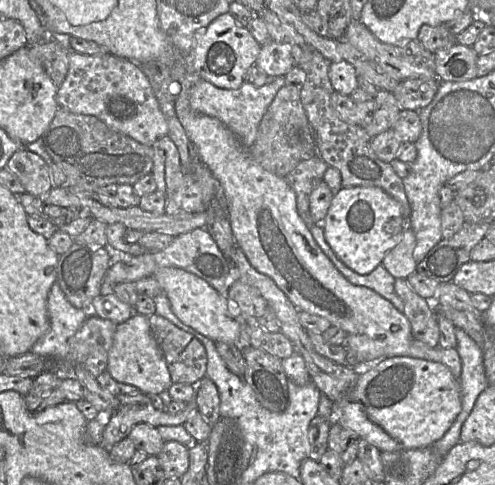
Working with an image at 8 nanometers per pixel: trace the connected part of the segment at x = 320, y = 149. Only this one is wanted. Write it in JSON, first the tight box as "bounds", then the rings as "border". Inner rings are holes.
{"bounds":[298,51,411,220],"border":[[[313,51],[312,59],[298,65],[306,74],[300,89],[300,99],[314,133],[317,155],[329,166],[341,173],[342,187],[379,187],[394,198],[401,206],[403,217],[408,220],[411,207],[407,199],[403,180],[390,163],[380,160],[371,148],[372,138],[362,126],[343,121],[331,104],[334,89],[329,79],[331,61],[319,51]]]}

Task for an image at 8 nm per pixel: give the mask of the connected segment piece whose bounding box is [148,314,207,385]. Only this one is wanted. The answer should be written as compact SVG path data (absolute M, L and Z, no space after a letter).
M157 314L148 321L174 384L196 385L206 377L207 354L197 338Z

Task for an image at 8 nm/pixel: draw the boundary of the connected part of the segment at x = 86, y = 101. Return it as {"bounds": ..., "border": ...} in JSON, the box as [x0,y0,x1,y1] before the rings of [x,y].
{"bounds":[57,51,168,147],"border":[[[69,51],[68,57],[69,70],[57,91],[59,108],[94,116],[110,129],[146,146],[151,147],[160,138],[168,136],[167,121],[147,76],[138,64],[109,53],[84,55]]]}

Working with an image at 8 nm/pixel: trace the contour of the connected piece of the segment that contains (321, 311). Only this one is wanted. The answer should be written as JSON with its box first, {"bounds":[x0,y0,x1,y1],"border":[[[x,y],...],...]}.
{"bounds":[175,64,462,380],"border":[[[186,64],[186,79],[183,79],[183,83],[181,83],[181,91],[175,102],[176,114],[189,140],[195,146],[200,160],[209,168],[221,185],[234,240],[252,267],[269,276],[299,311],[323,317],[332,326],[345,331],[344,347],[347,351],[352,352],[352,356],[357,361],[356,367],[359,369],[386,358],[405,356],[442,363],[459,380],[462,363],[457,350],[455,348],[432,348],[416,340],[412,335],[410,322],[404,313],[399,312],[391,302],[373,290],[351,284],[315,242],[298,213],[296,194],[287,179],[266,171],[256,163],[250,154],[250,149],[246,149],[235,134],[220,120],[196,113],[191,109],[190,90],[197,79],[201,78],[195,71],[194,74],[188,73]]]}

